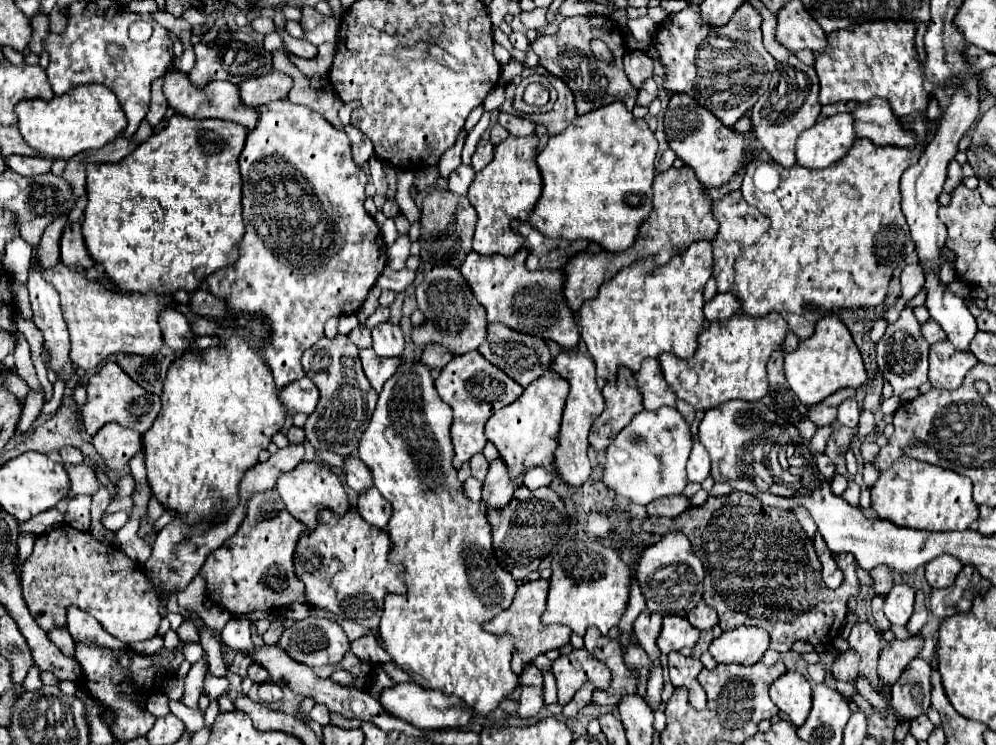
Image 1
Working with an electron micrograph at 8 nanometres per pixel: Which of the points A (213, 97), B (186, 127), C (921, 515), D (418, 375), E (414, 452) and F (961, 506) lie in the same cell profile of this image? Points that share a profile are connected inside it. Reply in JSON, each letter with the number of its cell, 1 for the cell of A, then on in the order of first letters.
{"A":1,"B":2,"C":3,"D":4,"E":4,"F":3}

